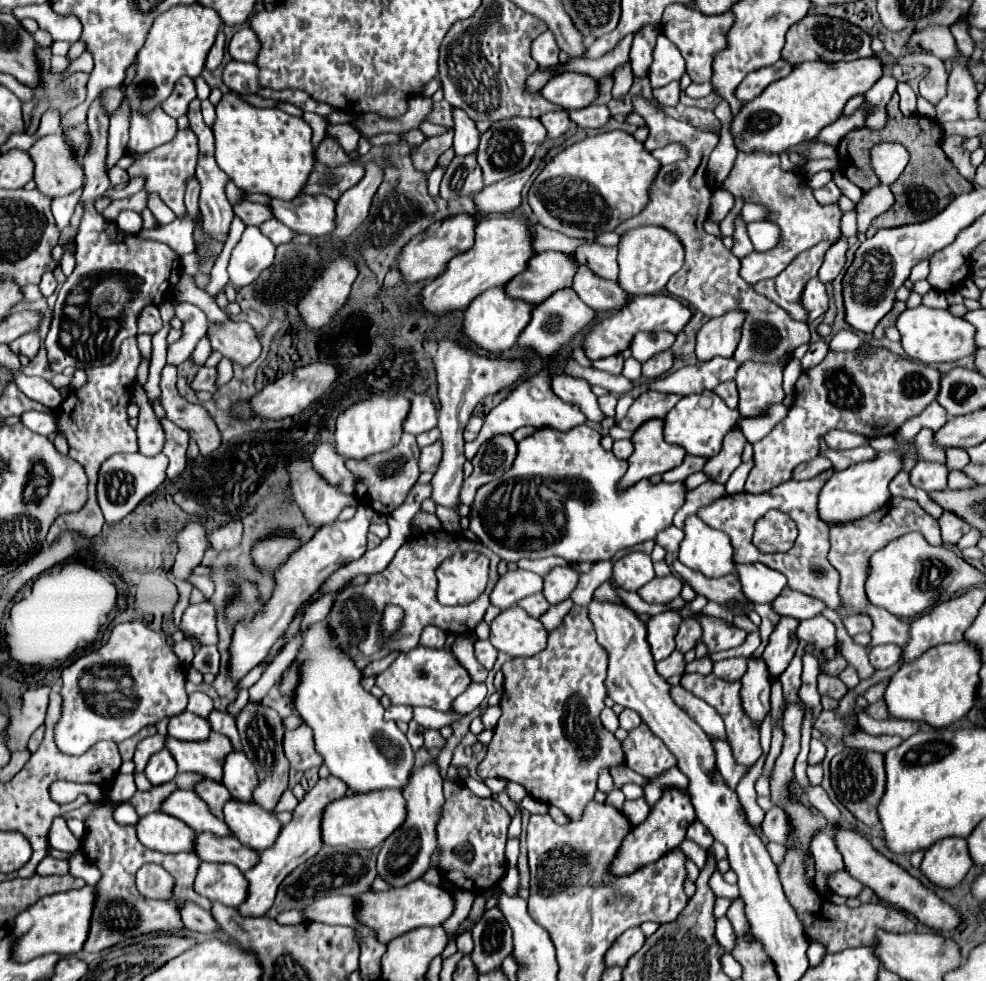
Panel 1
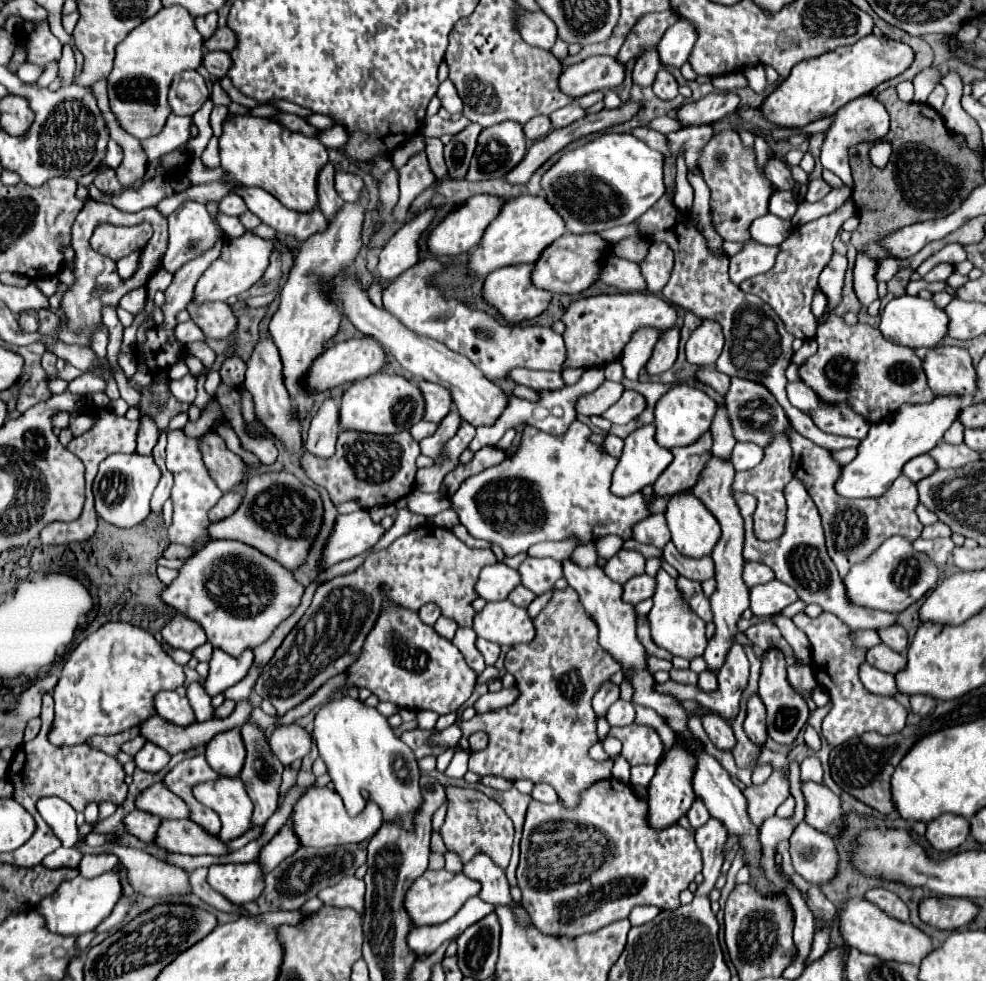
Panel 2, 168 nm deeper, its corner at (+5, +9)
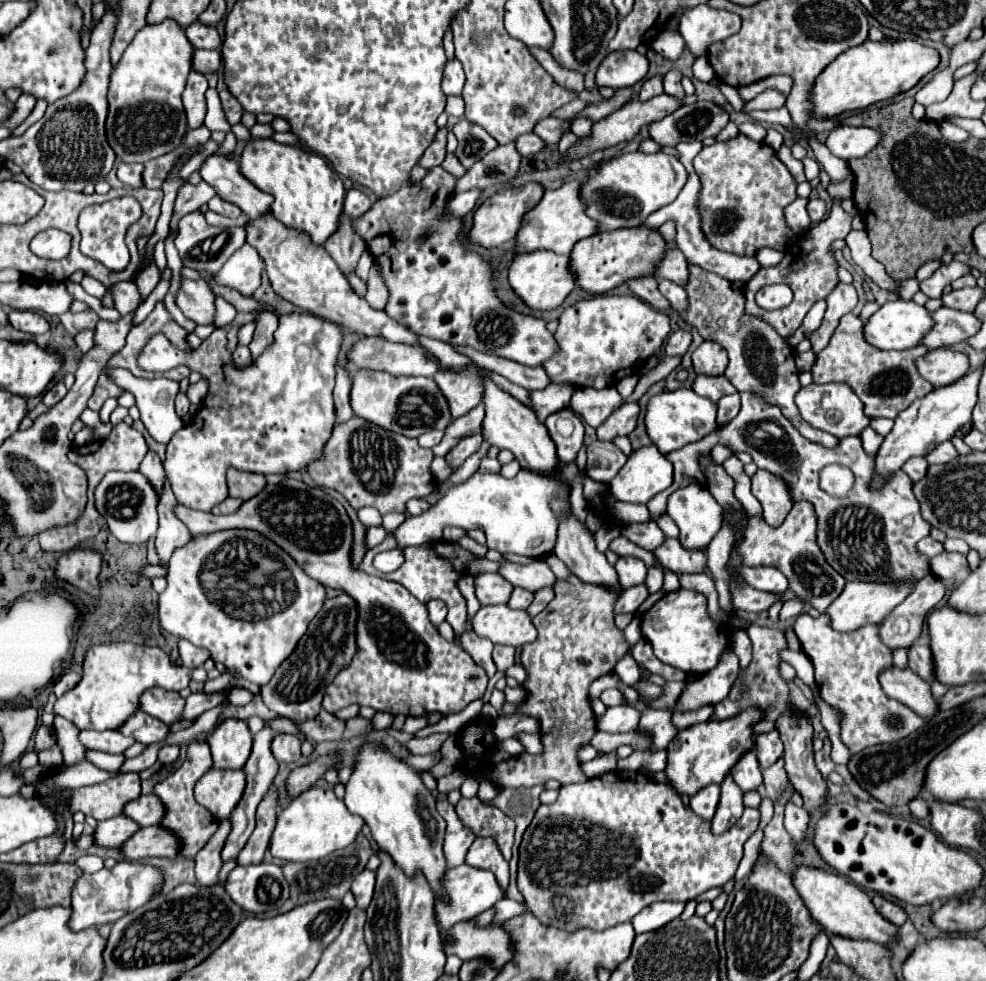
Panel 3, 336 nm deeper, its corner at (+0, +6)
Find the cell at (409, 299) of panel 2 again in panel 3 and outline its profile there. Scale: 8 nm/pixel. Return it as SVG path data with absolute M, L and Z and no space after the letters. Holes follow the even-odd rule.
M437 166L421 182L415 182L411 186L401 186L397 194L377 200L373 208L367 214L363 214L361 220L355 220L353 226L363 236L367 250L373 254L373 260L381 266L385 284L389 288L389 300L385 310L387 314L391 314L393 320L407 324L411 330L415 330L421 336L443 340L451 346L471 346L483 354L511 358L513 362L525 366L533 366L533 368L541 366L547 358L555 354L555 350L559 350L553 334L545 326L545 320L517 314L507 306L503 306L495 296L491 284L491 266L483 262L479 254L467 250L461 240L463 222L437 220L445 210L447 200L453 194L455 182L457 182L455 176L451 176L449 172ZM423 234L429 234L429 238L423 244L419 244L419 236Z

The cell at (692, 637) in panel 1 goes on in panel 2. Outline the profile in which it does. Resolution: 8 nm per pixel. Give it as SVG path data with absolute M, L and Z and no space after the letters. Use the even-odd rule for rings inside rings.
M664 569L658 571L656 577L656 593L652 597L654 607L648 613L648 621L650 621L650 631L652 631L652 641L666 649L672 655L684 657L684 659L694 659L700 657L706 649L706 623L690 609L690 605L686 603L686 599L682 597L682 593L676 587L676 579L672 579Z

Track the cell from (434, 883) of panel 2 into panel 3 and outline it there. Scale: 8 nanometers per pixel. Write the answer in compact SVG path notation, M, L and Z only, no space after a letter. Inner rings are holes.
M467 864L447 870L447 878L443 878L443 890L447 890L447 906L439 906L439 902L435 902L435 916L443 930L449 930L451 926L455 926L455 922L463 922L489 910L495 902L503 898L503 892L491 872L471 868Z

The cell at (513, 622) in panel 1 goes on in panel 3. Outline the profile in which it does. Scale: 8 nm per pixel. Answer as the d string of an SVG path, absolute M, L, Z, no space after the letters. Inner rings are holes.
M507 604L503 606L483 606L473 616L473 630L489 638L493 644L523 646L535 642L537 630L531 622L531 616L525 610L513 610Z

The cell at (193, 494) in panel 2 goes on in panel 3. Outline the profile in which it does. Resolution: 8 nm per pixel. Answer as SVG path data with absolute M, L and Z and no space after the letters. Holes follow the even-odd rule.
M289 312L279 316L279 328L275 330L275 342L245 370L235 368L231 354L227 352L225 330L215 328L203 344L191 354L181 352L169 344L163 334L149 340L139 356L139 366L151 372L163 372L177 364L185 364L209 380L209 392L205 396L203 408L197 412L187 428L175 432L167 444L167 458L163 462L165 474L171 482L173 494L181 506L211 512L211 508L227 498L225 472L229 466L261 474L283 474L287 470L305 468L315 460L327 438L331 436L335 424L335 408L331 390L335 386L335 364L343 342L341 328L333 322L321 320L307 312Z

